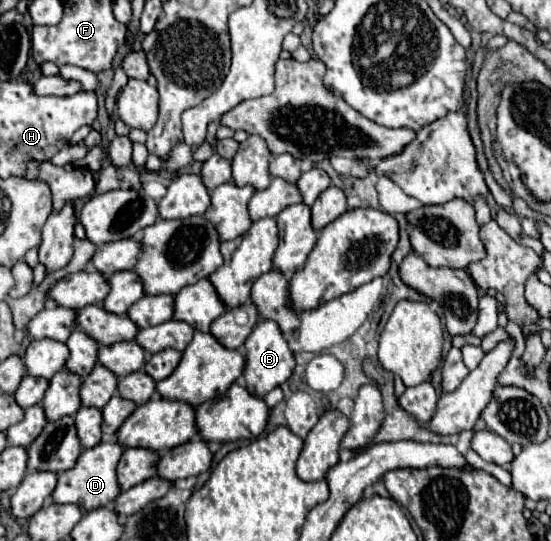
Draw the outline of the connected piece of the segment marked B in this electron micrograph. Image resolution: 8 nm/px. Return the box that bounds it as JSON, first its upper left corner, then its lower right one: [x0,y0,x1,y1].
[243,320,295,398]

